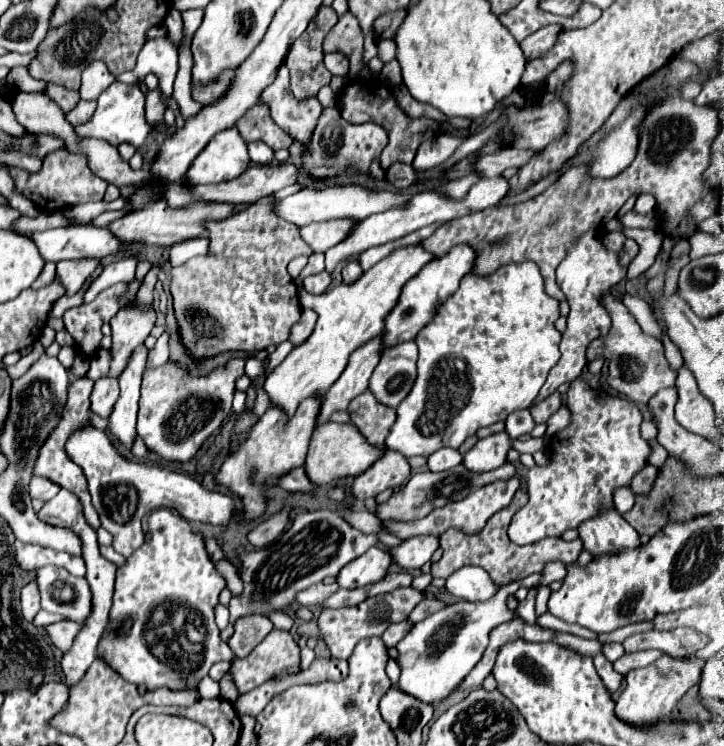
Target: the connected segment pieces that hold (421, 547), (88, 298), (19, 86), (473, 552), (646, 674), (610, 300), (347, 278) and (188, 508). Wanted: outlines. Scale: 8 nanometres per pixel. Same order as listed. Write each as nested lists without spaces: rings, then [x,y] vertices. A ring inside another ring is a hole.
[[[418,536],[404,540],[396,548],[388,548],[382,542],[376,542],[378,548],[386,550],[392,558],[392,564],[404,568],[404,570],[420,570],[422,564],[430,560],[434,550],[438,548],[438,538],[436,536]]]
[[[128,256],[128,258],[120,258],[110,262],[102,274],[98,276],[98,280],[88,288],[88,292],[84,294],[84,302],[92,302],[96,298],[98,292],[102,292],[104,288],[118,284],[118,282],[128,282],[134,278],[134,266],[136,266],[136,256]]]
[[[22,66],[12,68],[12,70],[8,72],[8,76],[6,76],[6,82],[8,82],[14,90],[28,90],[28,92],[40,92],[40,90],[46,86],[46,82],[34,80],[34,78],[28,74],[28,70],[22,68]]]
[[[518,490],[512,498],[512,502],[502,508],[500,512],[496,512],[488,522],[486,522],[486,528],[478,534],[478,536],[462,536],[462,532],[444,532],[440,536],[440,548],[444,550],[442,558],[438,562],[432,564],[432,578],[448,578],[452,572],[460,570],[462,566],[480,566],[488,572],[488,576],[492,578],[494,584],[510,584],[510,582],[516,582],[516,580],[522,580],[530,574],[536,574],[544,568],[546,562],[550,560],[562,560],[566,564],[574,564],[582,552],[582,540],[576,538],[572,542],[564,542],[562,538],[558,538],[558,556],[556,554],[556,544],[552,540],[550,548],[544,546],[544,556],[540,556],[540,544],[528,544],[528,546],[518,546],[514,544],[508,536],[506,536],[506,530],[510,526],[510,520],[512,516],[526,504],[528,496],[526,496],[526,490]]]
[[[660,656],[654,664],[634,670],[626,676],[626,688],[616,700],[616,714],[628,724],[654,724],[658,718],[668,718],[676,702],[700,680],[704,660],[700,658],[670,658]]]
[[[606,296],[604,304],[606,304],[606,310],[610,312],[612,328],[604,338],[598,338],[596,342],[590,344],[588,360],[592,362],[598,356],[604,356],[606,360],[610,360],[610,376],[608,376],[610,388],[636,404],[648,404],[648,400],[658,390],[674,386],[676,372],[670,368],[664,356],[662,342],[650,334],[644,334],[638,322],[634,320],[634,316],[628,312],[628,308],[620,300],[616,300],[614,296]]]
[[[356,258],[354,260],[348,260],[346,266],[342,268],[342,280],[344,280],[344,284],[350,284],[350,282],[358,280],[360,274],[362,274],[362,268],[360,268],[360,264],[358,264]]]
[[[92,426],[74,432],[66,444],[66,452],[72,462],[84,470],[88,478],[88,492],[96,512],[100,514],[100,522],[114,536],[114,548],[124,556],[130,556],[142,546],[140,520],[144,514],[156,508],[176,508],[176,512],[190,522],[212,526],[228,526],[236,514],[236,504],[228,494],[206,490],[186,474],[150,466],[132,458],[128,460],[118,452],[112,440],[108,440],[106,432]]]

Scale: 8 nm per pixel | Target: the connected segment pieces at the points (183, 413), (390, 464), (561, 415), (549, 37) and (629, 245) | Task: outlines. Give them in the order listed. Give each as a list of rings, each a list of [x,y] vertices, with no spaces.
[[[234,358],[228,366],[214,370],[206,376],[192,378],[186,368],[176,364],[164,364],[144,372],[140,412],[138,412],[138,436],[144,438],[148,450],[156,452],[168,462],[188,462],[202,442],[220,428],[222,420],[232,408],[236,380],[244,376],[244,360]]]
[[[386,450],[384,456],[380,456],[366,472],[356,476],[350,494],[354,496],[356,502],[362,502],[364,498],[376,496],[386,488],[402,486],[408,480],[408,476],[410,464],[406,456],[402,456],[396,450]]]
[[[560,408],[552,418],[548,418],[546,420],[546,434],[556,434],[556,432],[560,432],[562,428],[566,428],[568,426],[568,408]]]
[[[556,24],[544,26],[542,30],[530,34],[526,40],[522,40],[520,46],[522,46],[522,50],[524,50],[526,60],[534,60],[534,58],[538,58],[542,52],[546,52],[546,48],[550,48],[550,44],[554,44],[554,40],[556,40],[556,36],[558,36],[560,30],[562,30],[562,28],[556,26]]]
[[[627,239],[623,249],[619,252],[619,260],[622,266],[628,268],[630,262],[636,257],[639,252],[639,246],[632,239]]]

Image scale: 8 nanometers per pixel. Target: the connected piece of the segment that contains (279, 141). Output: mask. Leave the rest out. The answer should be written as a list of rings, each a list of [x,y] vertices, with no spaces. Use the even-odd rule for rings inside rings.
[[[256,104],[252,106],[242,120],[236,124],[240,134],[246,138],[246,142],[264,142],[268,144],[272,150],[280,150],[280,148],[290,148],[292,138],[282,132],[274,120],[270,120],[270,112],[264,104]]]

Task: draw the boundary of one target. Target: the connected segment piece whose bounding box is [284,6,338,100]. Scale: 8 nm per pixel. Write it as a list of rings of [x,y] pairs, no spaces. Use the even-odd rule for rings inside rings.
[[[320,6],[320,8],[318,8],[318,14],[310,20],[308,28],[304,30],[304,34],[292,42],[292,46],[290,46],[290,50],[288,50],[286,58],[284,58],[286,66],[290,68],[292,94],[294,94],[298,100],[316,96],[318,90],[322,88],[322,80],[324,80],[324,78],[326,78],[326,80],[324,80],[324,86],[330,84],[332,74],[330,74],[330,72],[324,68],[324,64],[322,64],[322,58],[324,58],[324,54],[322,54],[322,40],[324,40],[324,36],[330,32],[330,28],[336,24],[336,20],[338,20],[338,16],[336,16],[336,12],[334,12],[330,6]]]

